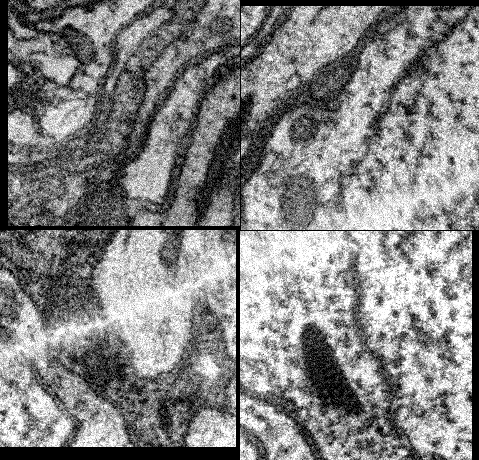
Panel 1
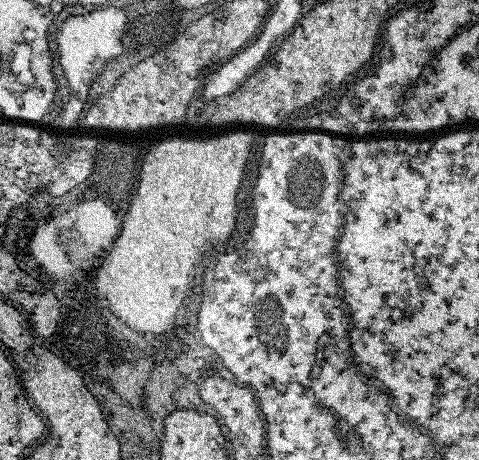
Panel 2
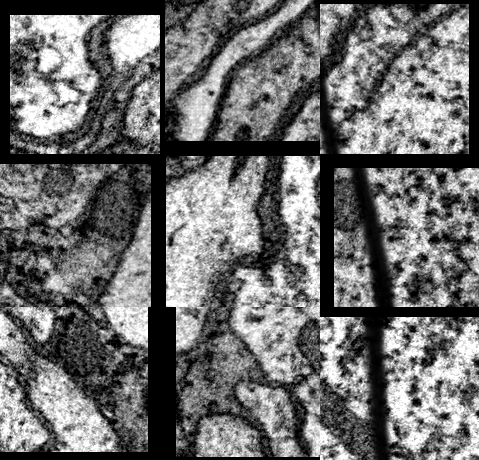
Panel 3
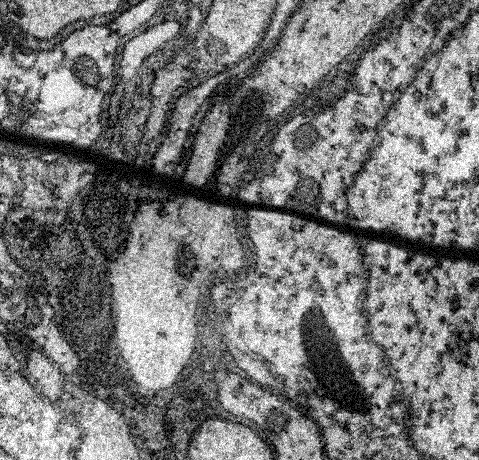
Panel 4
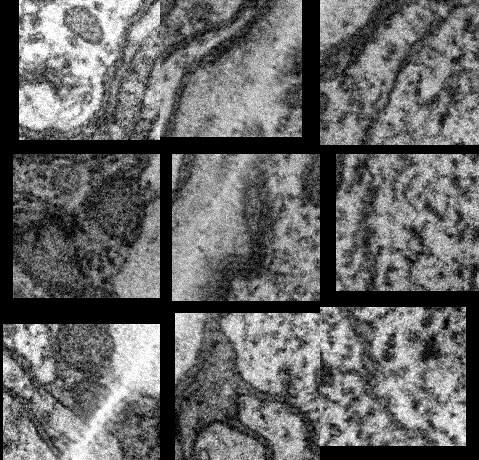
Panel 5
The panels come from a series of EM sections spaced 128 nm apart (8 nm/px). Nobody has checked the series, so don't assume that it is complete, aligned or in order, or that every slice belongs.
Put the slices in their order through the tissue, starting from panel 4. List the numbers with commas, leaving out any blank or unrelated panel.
4, 1, 5, 3, 2

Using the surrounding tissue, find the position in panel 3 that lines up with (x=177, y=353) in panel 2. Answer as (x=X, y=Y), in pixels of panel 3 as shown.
(x=204, y=352)

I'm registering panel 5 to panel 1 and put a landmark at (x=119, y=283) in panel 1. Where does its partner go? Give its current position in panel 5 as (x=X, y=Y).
(x=142, y=289)

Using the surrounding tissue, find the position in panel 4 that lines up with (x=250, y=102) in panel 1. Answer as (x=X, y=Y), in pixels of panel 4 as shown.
(x=253, y=111)

